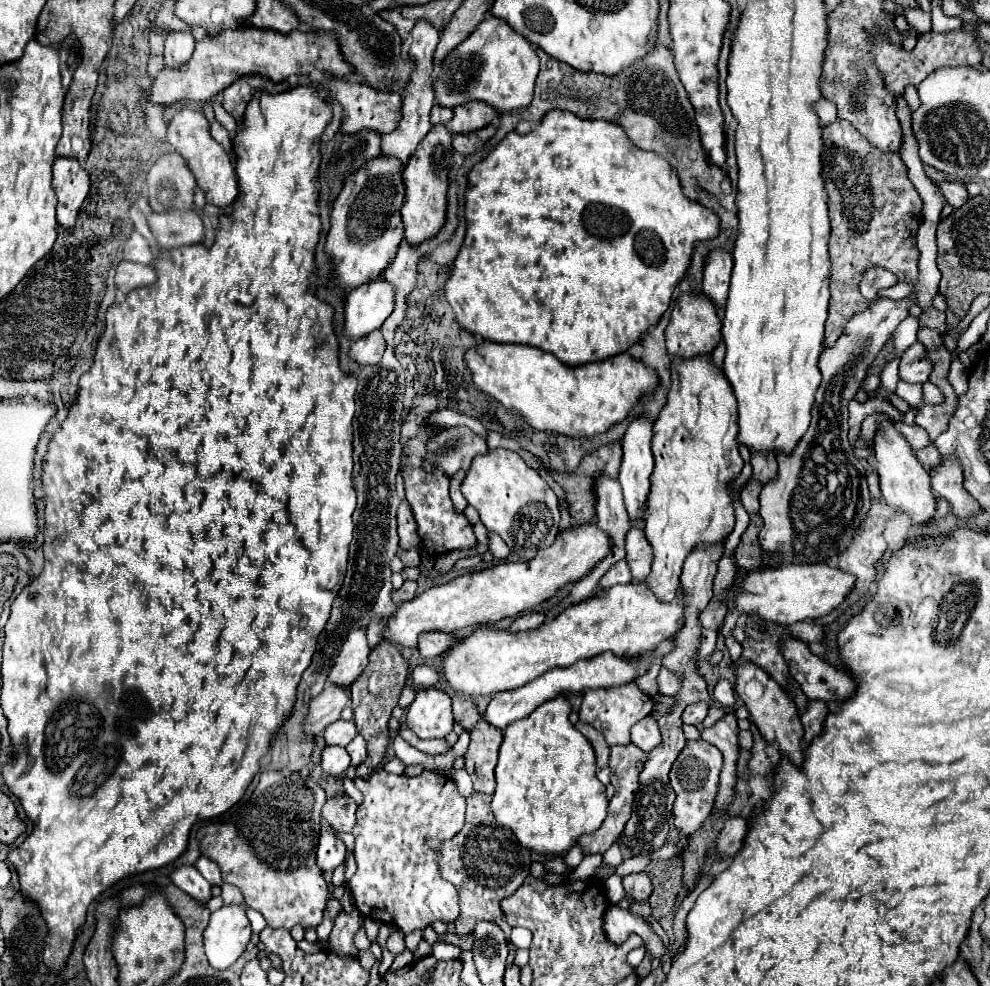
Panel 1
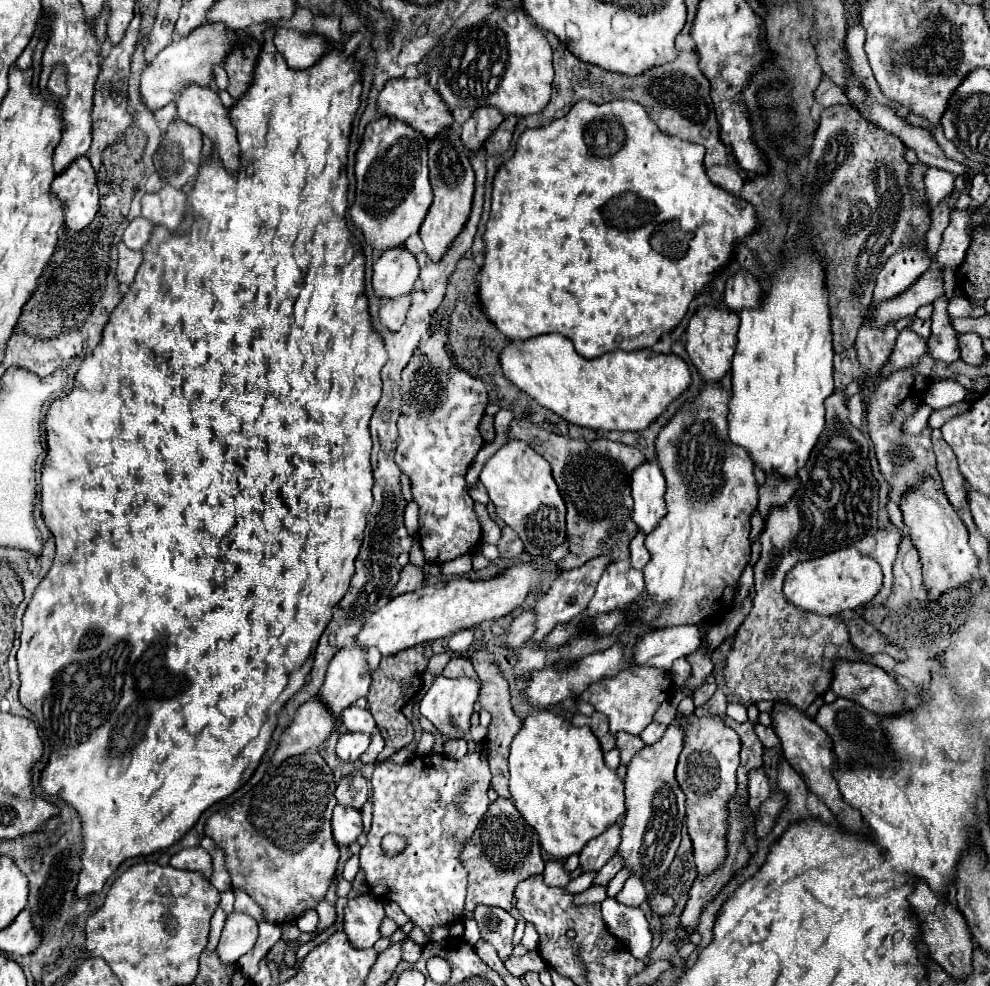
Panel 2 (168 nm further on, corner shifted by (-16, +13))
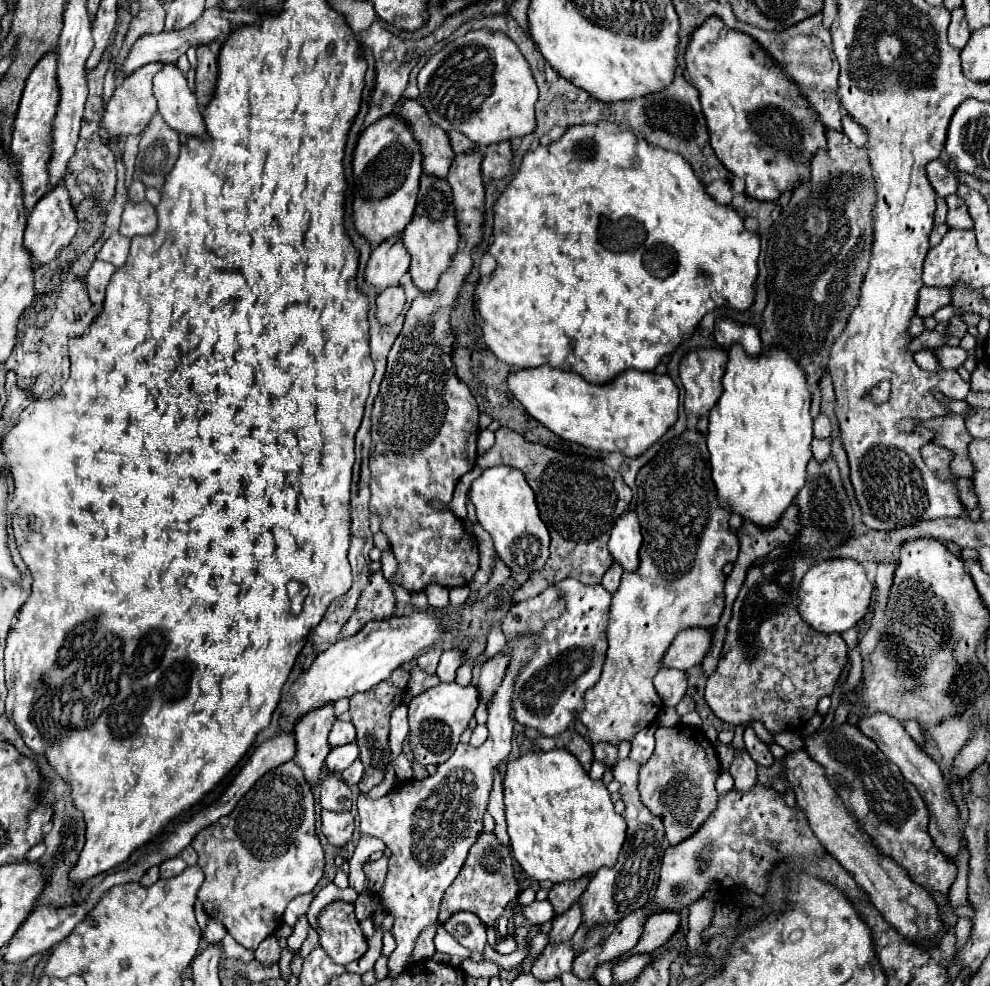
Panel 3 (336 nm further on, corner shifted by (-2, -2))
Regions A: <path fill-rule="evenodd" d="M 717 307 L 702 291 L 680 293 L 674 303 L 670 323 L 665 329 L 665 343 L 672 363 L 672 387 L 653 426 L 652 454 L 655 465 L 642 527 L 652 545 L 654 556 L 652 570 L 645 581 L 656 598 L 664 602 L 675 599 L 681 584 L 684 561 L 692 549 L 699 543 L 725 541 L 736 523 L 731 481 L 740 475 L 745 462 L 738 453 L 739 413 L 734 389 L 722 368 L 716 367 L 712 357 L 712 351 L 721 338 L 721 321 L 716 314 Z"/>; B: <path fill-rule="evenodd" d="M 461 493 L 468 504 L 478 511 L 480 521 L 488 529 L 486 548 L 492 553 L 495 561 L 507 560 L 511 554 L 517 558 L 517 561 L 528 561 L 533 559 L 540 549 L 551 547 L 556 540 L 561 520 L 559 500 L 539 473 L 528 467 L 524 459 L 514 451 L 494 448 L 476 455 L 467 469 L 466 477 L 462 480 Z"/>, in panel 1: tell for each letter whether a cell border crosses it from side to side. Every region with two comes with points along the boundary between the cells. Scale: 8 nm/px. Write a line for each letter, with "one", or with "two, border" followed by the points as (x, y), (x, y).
A: two, border (711, 352), (689, 357), (671, 356)
B: two, border (489, 532), (495, 532), (510, 549), (511, 553)

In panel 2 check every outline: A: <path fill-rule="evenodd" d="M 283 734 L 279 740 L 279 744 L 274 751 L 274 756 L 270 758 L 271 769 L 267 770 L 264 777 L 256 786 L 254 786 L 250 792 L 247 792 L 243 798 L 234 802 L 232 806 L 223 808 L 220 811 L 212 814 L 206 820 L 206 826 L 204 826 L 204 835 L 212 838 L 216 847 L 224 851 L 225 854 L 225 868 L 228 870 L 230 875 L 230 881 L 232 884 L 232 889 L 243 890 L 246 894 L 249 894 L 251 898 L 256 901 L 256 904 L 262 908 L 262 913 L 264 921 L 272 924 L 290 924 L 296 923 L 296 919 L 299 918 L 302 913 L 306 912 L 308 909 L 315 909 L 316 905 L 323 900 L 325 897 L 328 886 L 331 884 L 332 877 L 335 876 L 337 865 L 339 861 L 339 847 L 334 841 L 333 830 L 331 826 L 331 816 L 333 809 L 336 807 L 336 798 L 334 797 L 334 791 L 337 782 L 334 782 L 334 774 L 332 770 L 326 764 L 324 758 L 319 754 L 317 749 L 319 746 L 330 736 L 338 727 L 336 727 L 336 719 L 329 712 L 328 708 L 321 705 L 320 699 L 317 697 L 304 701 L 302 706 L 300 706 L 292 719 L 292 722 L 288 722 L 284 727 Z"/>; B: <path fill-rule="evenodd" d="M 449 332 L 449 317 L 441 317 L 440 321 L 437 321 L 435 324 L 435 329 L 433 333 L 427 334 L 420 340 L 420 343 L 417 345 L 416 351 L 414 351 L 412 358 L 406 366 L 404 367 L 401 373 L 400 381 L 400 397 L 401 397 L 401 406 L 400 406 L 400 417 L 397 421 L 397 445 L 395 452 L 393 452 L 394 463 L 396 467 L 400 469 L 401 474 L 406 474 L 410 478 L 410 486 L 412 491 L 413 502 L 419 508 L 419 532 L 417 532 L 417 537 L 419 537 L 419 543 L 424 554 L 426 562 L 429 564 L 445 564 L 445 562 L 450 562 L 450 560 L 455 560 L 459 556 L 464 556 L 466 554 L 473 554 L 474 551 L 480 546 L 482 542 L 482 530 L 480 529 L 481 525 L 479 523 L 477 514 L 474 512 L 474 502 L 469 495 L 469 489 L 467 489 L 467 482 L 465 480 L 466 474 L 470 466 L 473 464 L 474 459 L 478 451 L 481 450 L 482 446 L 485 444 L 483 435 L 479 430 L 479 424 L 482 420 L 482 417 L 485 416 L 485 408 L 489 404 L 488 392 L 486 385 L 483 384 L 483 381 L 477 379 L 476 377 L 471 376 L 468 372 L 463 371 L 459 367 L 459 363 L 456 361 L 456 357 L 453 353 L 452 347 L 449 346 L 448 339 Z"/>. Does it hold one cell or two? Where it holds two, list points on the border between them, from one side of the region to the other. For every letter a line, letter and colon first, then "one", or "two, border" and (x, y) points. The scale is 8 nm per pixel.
A: two, border (316, 750), (311, 749), (303, 753), (290, 755), (281, 763), (271, 768)
B: one

